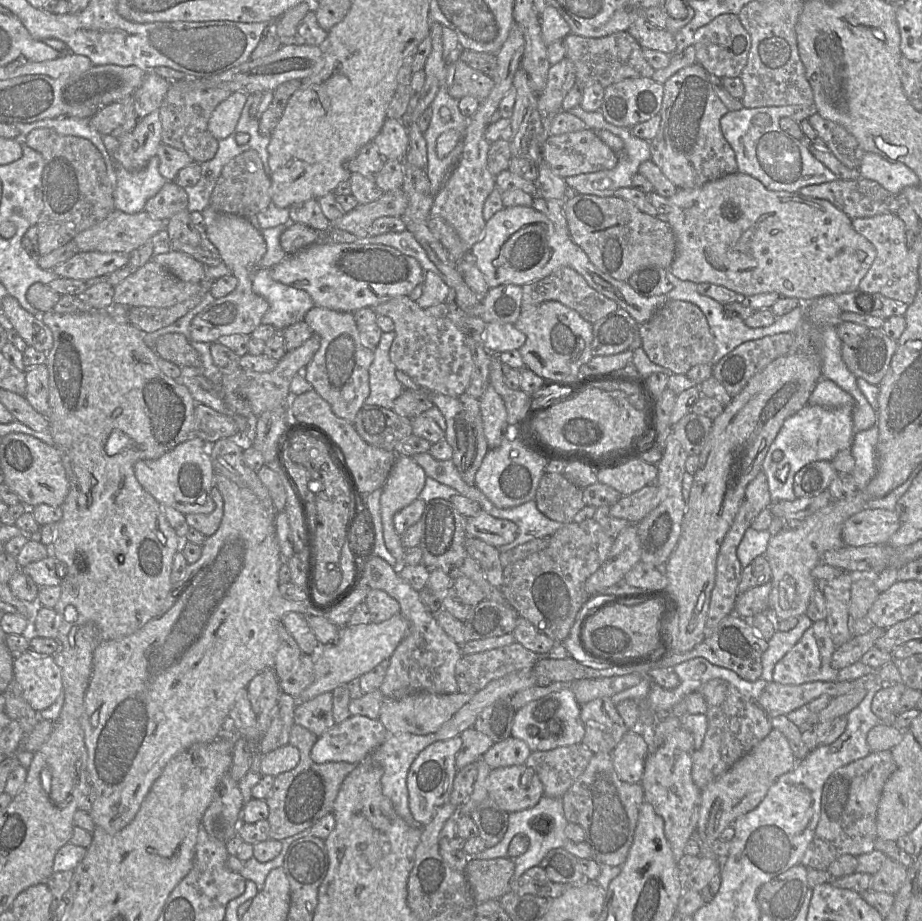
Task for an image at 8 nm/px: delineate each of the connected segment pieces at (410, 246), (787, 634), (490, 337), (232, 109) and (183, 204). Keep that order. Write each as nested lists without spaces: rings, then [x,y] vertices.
[[[407,229],[402,232],[390,232],[380,235],[368,235],[365,238],[357,239],[353,243],[358,244],[383,244],[393,247],[401,253],[415,258],[426,271],[432,271],[438,274],[443,280],[444,275],[436,267],[436,265],[429,259],[424,248],[419,244],[414,235]]]
[[[806,614],[798,617],[797,625],[789,631],[775,631],[768,640],[768,648],[762,654],[761,679],[773,682],[773,670],[776,663],[801,639],[803,633],[812,626],[813,622]]]
[[[504,322],[486,323],[484,346],[491,354],[518,350],[526,341],[526,335],[514,324]]]
[[[232,92],[214,109],[208,121],[208,130],[218,141],[235,130],[247,96],[242,92]]]
[[[167,181],[145,204],[144,211],[152,217],[167,221],[174,214],[187,209],[188,196],[184,188]]]

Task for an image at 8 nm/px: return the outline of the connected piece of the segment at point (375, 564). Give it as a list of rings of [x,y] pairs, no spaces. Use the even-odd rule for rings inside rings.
[[[374,550],[363,555],[363,585],[387,592],[400,605],[400,613],[409,623],[409,631],[391,657],[380,692],[385,698],[399,700],[416,693],[453,694],[459,692],[456,664],[463,655],[459,646],[439,625],[436,615],[423,604],[420,594],[391,566],[376,556]]]

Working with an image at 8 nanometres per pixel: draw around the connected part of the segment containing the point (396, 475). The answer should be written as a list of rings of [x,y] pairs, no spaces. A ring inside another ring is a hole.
[[[397,455],[395,463],[382,487],[380,498],[383,536],[387,549],[400,566],[404,546],[394,526],[394,515],[419,498],[427,475],[410,456]]]

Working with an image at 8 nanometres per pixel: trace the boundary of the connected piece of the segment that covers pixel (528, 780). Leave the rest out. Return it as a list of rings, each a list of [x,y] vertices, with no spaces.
[[[525,764],[491,769],[488,797],[507,813],[534,807],[543,796],[536,772]]]

